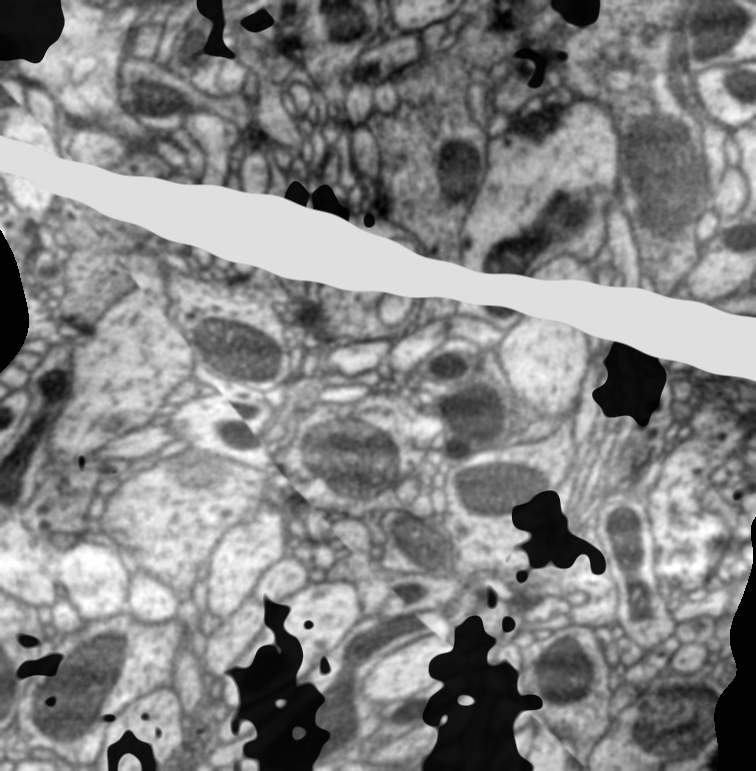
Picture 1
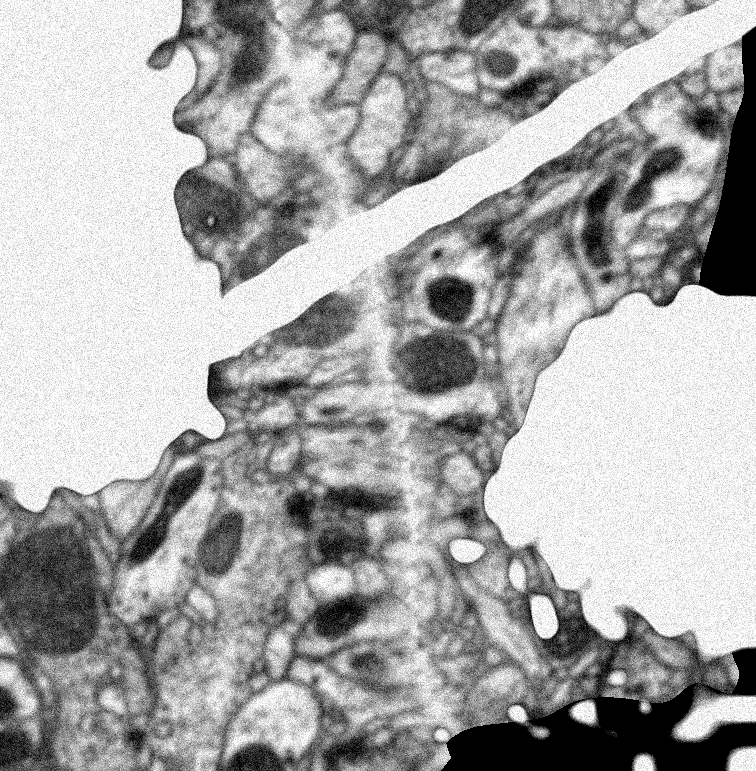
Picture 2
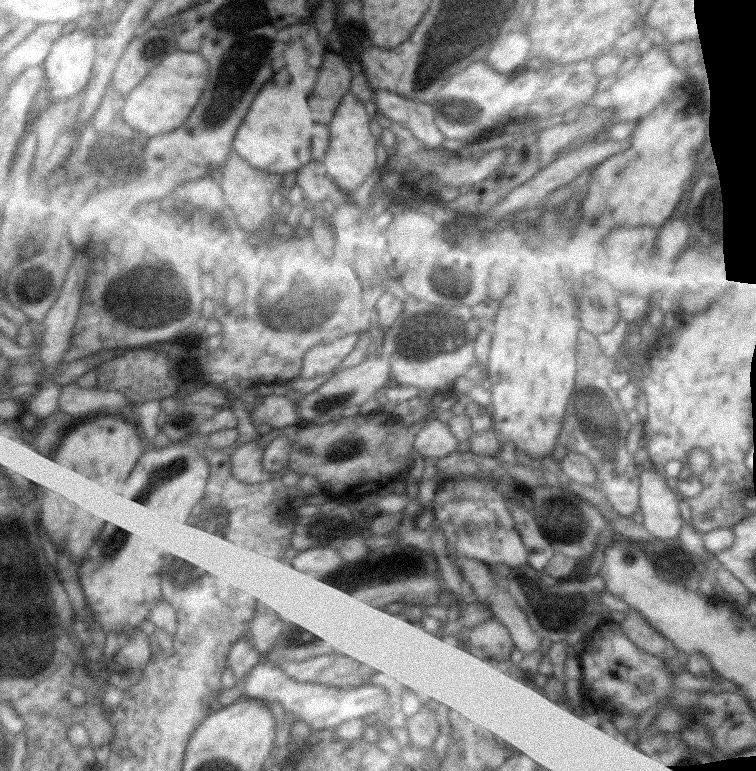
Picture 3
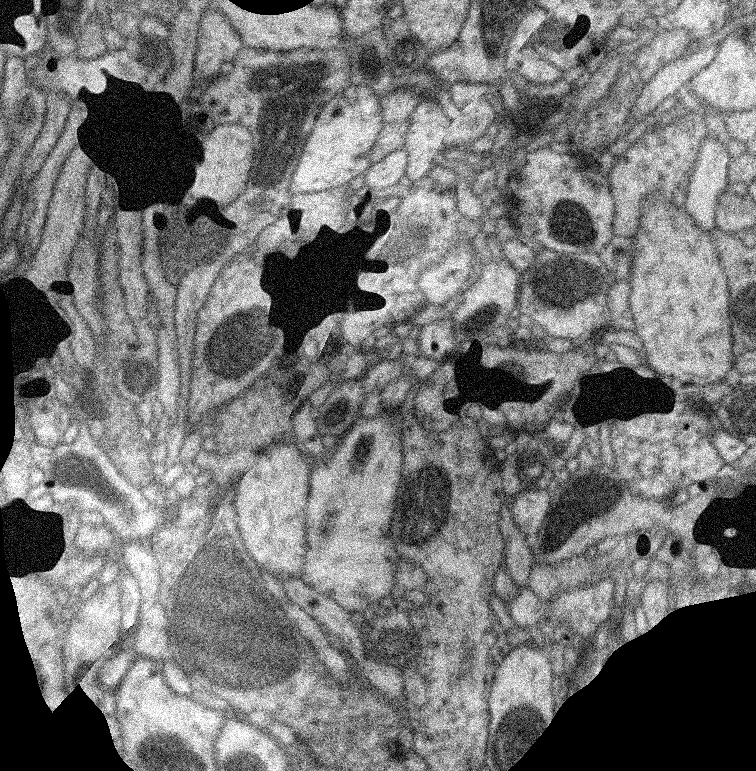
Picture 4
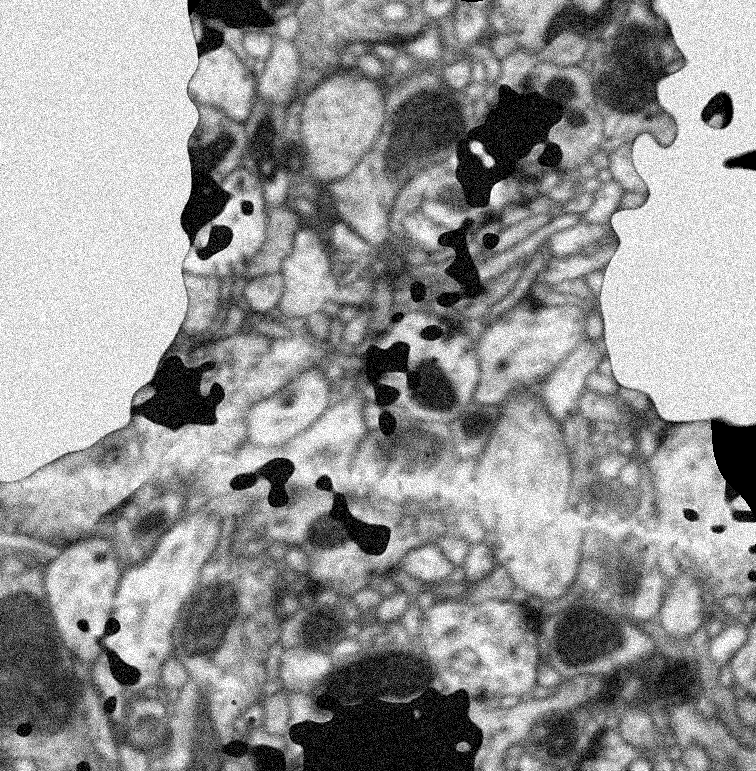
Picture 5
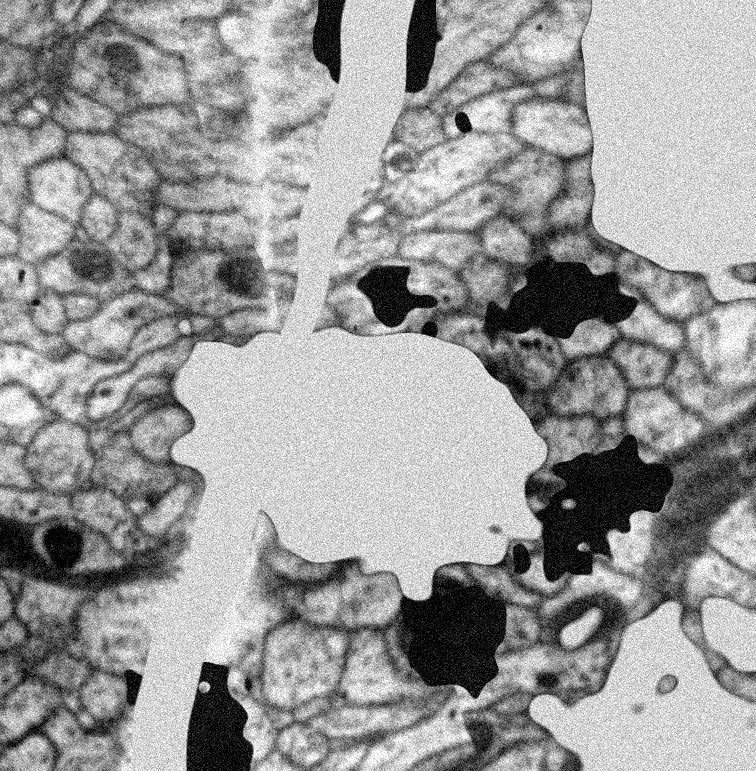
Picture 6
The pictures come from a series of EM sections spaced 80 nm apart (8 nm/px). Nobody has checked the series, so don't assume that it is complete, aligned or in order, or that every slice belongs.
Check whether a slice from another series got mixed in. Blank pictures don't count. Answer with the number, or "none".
6

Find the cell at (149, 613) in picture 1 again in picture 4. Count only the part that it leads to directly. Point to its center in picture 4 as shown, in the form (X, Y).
(526, 61)

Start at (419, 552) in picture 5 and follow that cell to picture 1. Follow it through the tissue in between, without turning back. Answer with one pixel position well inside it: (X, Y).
(255, 176)

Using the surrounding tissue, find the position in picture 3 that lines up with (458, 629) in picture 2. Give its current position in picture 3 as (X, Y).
(453, 617)

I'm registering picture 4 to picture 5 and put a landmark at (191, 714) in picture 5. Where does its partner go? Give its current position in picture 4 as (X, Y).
(436, 606)

